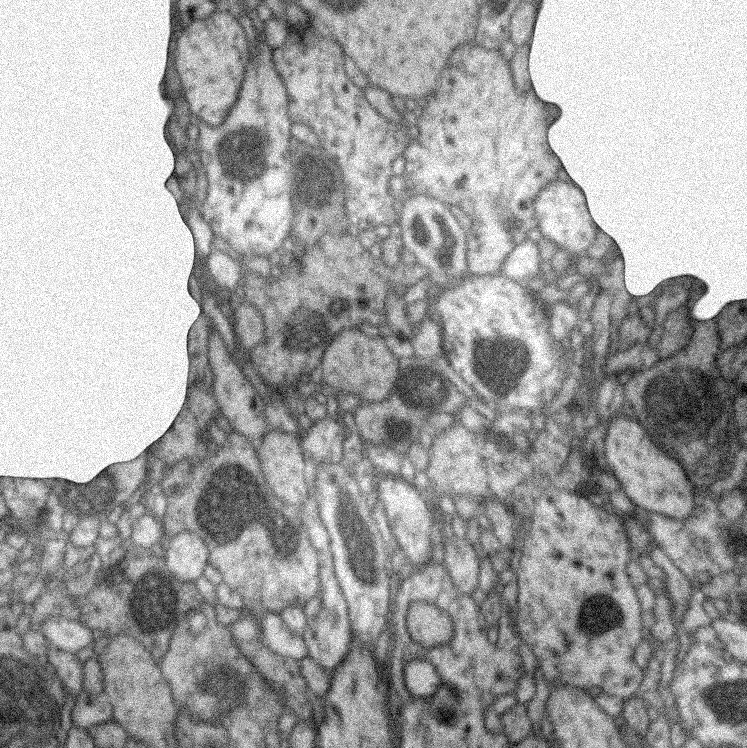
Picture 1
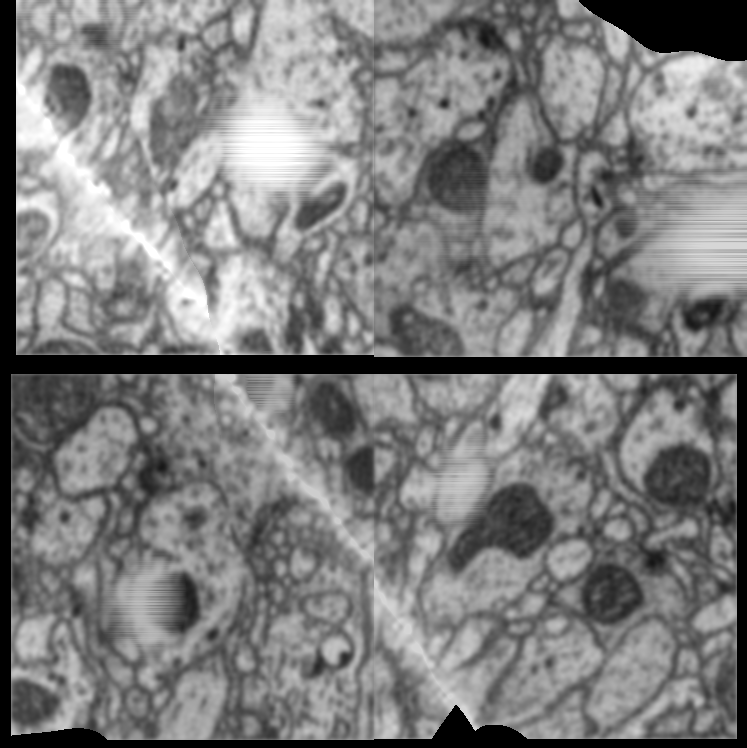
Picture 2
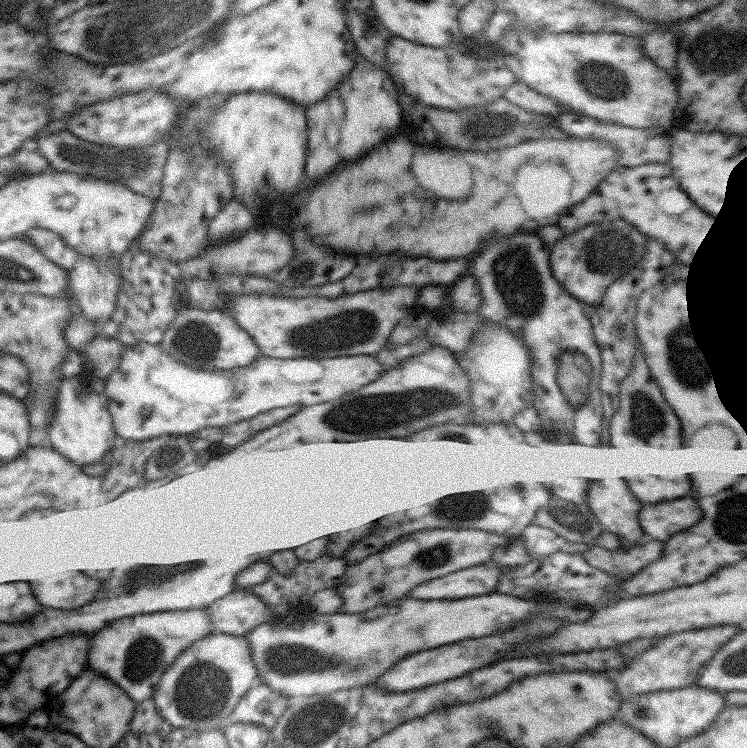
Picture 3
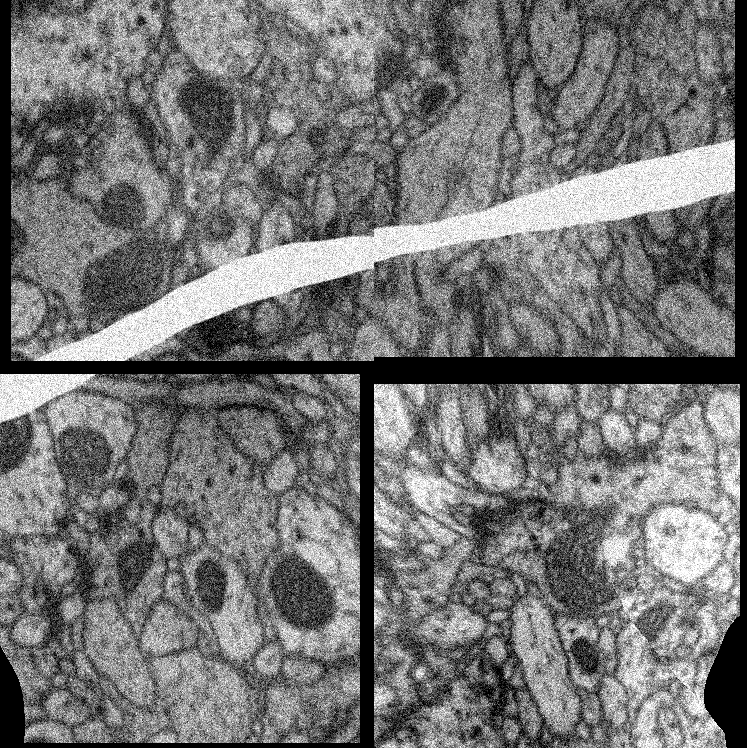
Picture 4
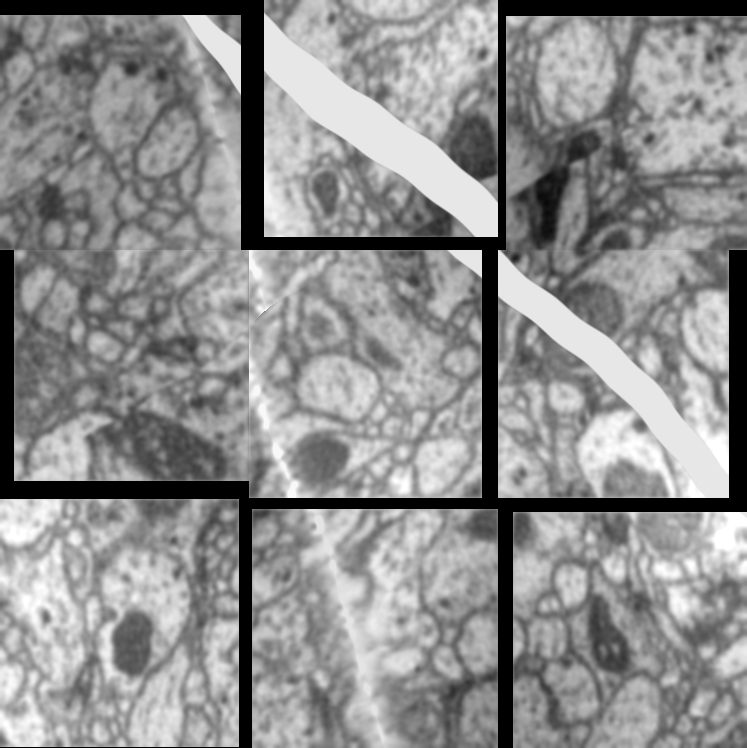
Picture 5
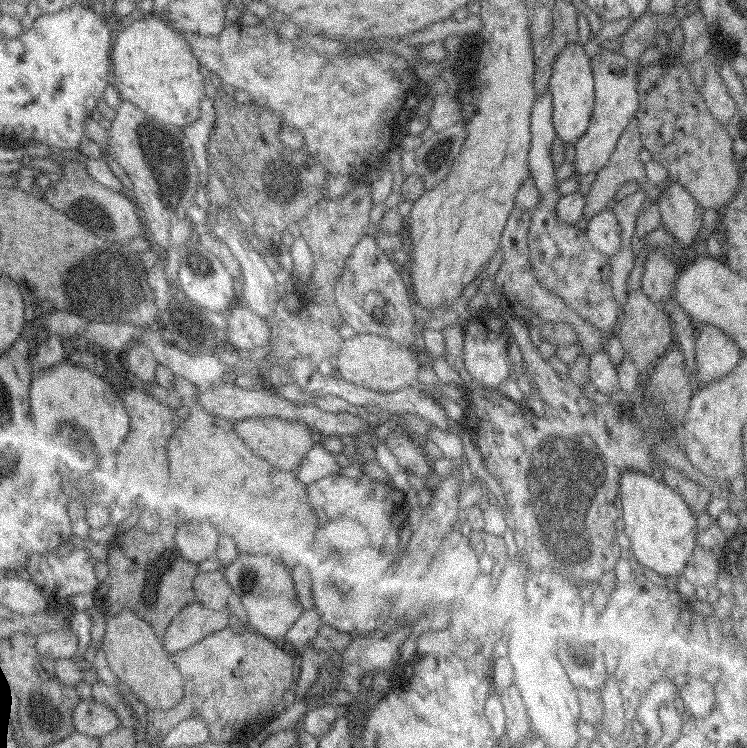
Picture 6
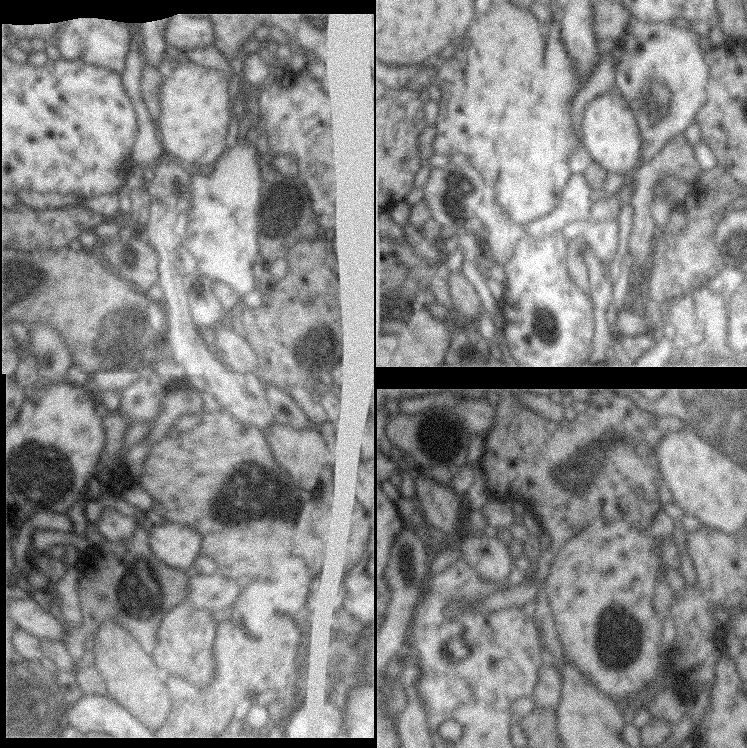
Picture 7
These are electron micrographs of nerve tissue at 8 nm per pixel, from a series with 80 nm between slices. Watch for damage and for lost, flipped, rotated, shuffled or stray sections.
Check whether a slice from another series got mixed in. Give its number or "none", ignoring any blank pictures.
3

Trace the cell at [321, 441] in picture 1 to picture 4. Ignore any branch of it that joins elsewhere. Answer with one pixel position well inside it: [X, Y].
[283, 473]

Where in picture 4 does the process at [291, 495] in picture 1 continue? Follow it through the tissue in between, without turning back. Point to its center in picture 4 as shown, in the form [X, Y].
[260, 434]

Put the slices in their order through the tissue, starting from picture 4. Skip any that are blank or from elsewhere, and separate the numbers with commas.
4, 6, 5, 7, 2, 1

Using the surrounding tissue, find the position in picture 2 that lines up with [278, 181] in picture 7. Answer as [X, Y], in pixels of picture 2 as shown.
[473, 151]

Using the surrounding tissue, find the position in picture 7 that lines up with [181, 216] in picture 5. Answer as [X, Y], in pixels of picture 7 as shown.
[577, 200]

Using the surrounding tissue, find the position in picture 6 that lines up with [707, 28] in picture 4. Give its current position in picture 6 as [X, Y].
[718, 91]

